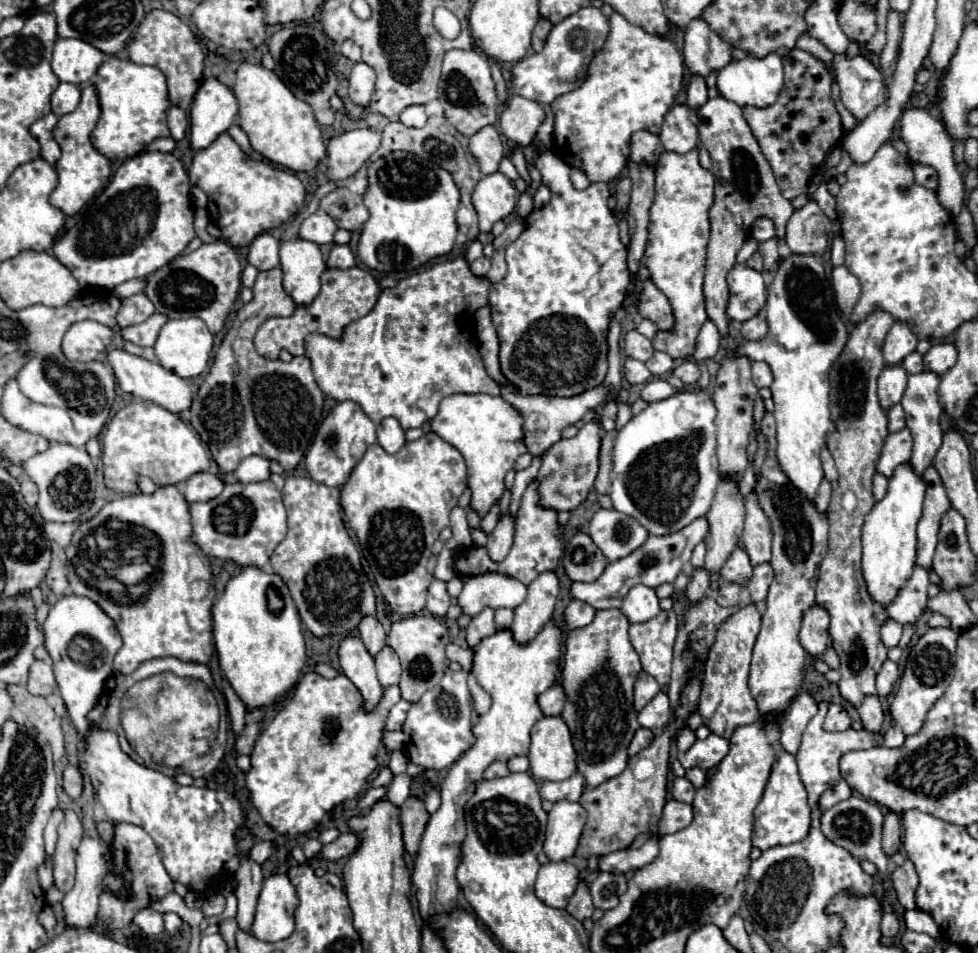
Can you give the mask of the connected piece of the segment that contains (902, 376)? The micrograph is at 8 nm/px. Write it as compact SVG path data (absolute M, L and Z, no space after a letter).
M887 366L883 368L879 376L879 404L883 410L889 410L891 406L901 402L901 396L907 386L907 374L905 368L899 366Z

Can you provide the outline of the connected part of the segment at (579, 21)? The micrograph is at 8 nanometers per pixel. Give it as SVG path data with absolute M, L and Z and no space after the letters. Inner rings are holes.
M595 6L581 8L575 14L571 14L569 18L565 18L563 22L553 26L553 30L547 36L545 48L539 54L531 54L531 56L519 60L513 66L511 92L519 94L523 98L535 100L547 114L543 124L537 130L535 138L533 138L535 156L537 156L539 146L551 148L551 144L553 144L553 110L551 110L551 102L557 96L561 96L563 92L573 90L577 84L581 84L585 80L587 66L589 66L591 58L603 48L603 44L607 40L607 34L609 34L609 20L603 16L603 12L599 8L595 8Z

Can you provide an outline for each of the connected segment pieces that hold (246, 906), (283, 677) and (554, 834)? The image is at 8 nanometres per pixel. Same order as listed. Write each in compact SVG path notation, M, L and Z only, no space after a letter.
M247 858L247 860L243 860L241 868L235 872L235 878L239 882L239 886L235 890L235 896L239 900L239 912L235 918L237 918L239 930L245 930L247 934L251 934L255 906L257 906L257 898L259 898L261 886L263 886L261 866Z
M245 566L213 602L211 618L219 666L249 710L279 700L297 682L305 664L305 638L299 612L281 576Z
M561 800L553 804L543 842L543 852L551 862L561 862L575 854L585 816L585 808L577 802Z

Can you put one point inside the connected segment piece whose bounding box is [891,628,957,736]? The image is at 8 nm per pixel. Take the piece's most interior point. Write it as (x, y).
(929, 670)

